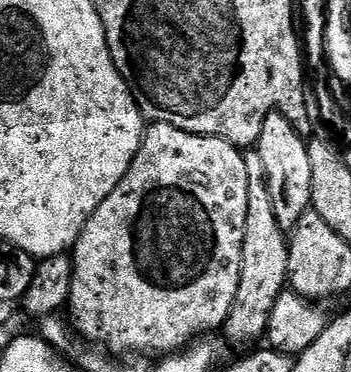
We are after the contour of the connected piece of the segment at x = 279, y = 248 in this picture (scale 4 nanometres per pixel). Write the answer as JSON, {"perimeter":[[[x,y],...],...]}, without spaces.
{"perimeter":[[[257,151],[245,153],[248,170],[248,222],[244,222],[244,246],[240,258],[240,286],[232,310],[224,325],[224,333],[234,344],[246,344],[249,340],[261,341],[266,335],[268,318],[276,298],[287,287],[288,243],[287,233],[276,222],[276,210],[272,210],[272,198],[266,185],[264,162]]]}

